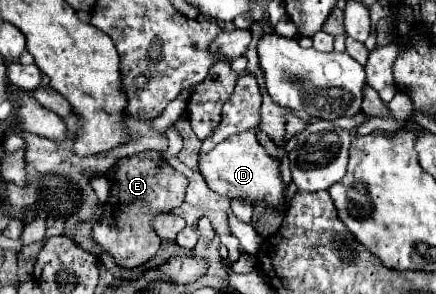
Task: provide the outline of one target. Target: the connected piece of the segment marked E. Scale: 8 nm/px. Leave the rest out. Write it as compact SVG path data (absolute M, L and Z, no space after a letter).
M148 150L142 154L136 154L132 158L124 158L118 160L112 168L112 188L110 188L110 198L104 204L104 212L102 218L94 224L90 238L104 250L108 252L116 264L120 268L138 268L142 264L146 264L150 258L154 258L156 254L156 232L150 228L152 216L160 214L160 212L170 212L176 206L180 206L184 202L184 194L186 194L186 186L188 186L188 178L180 172L176 172L174 168L168 166L168 162L162 158L160 152Z

